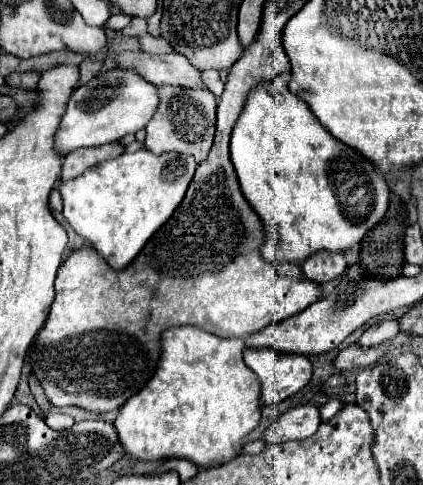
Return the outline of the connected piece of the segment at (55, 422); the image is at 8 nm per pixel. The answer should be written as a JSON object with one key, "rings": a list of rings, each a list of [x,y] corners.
{"rings":[[[51,413],[51,415],[47,415],[45,421],[51,429],[69,429],[75,423],[73,417],[67,413]]]}

